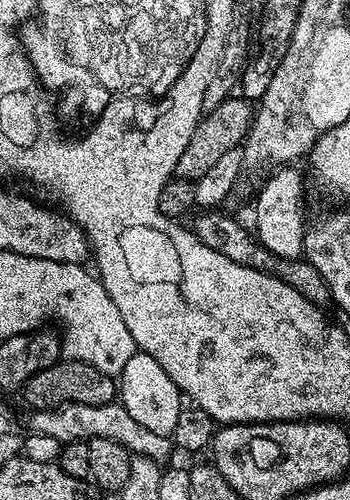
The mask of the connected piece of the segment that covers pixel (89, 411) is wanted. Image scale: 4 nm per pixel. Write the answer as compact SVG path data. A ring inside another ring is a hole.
M118 401L105 405L64 403L63 406L51 407L48 411L32 410L30 414L30 430L34 433L45 433L45 437L57 437L60 445L85 443L92 439L117 441L117 445L125 445L125 449L132 456L149 457L160 465L166 464L166 459L173 452L173 443L168 436L145 429L145 425L140 425L136 419L129 417L129 409L125 409Z

